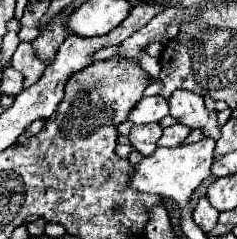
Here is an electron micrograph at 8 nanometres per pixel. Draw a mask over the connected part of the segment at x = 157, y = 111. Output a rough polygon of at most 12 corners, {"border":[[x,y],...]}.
{"border":[[163,96],[139,100],[129,120],[135,124],[159,122],[169,114]]}

